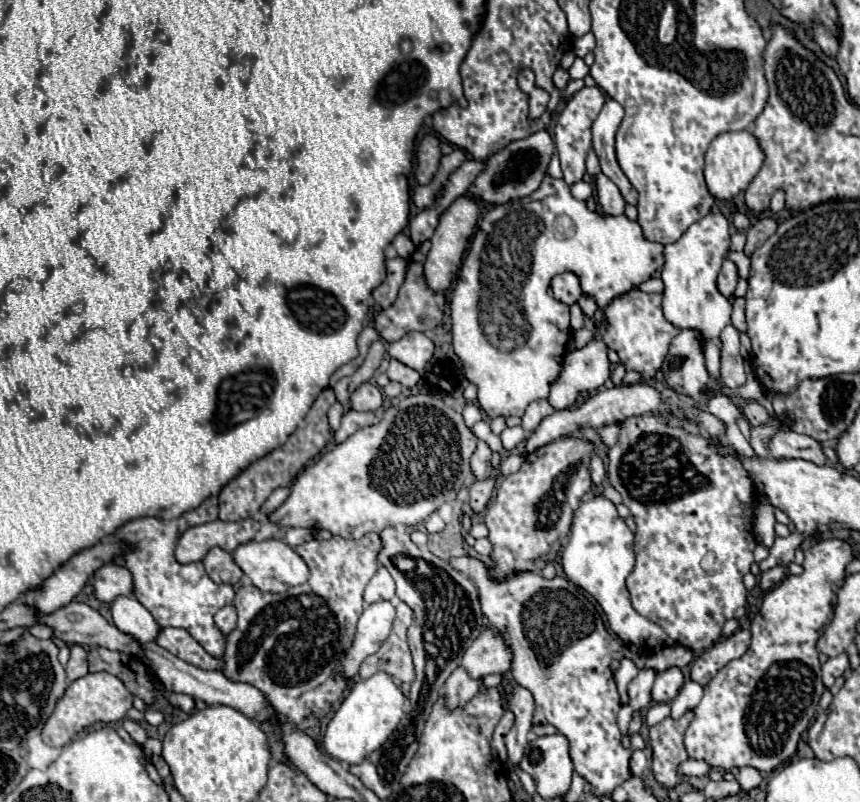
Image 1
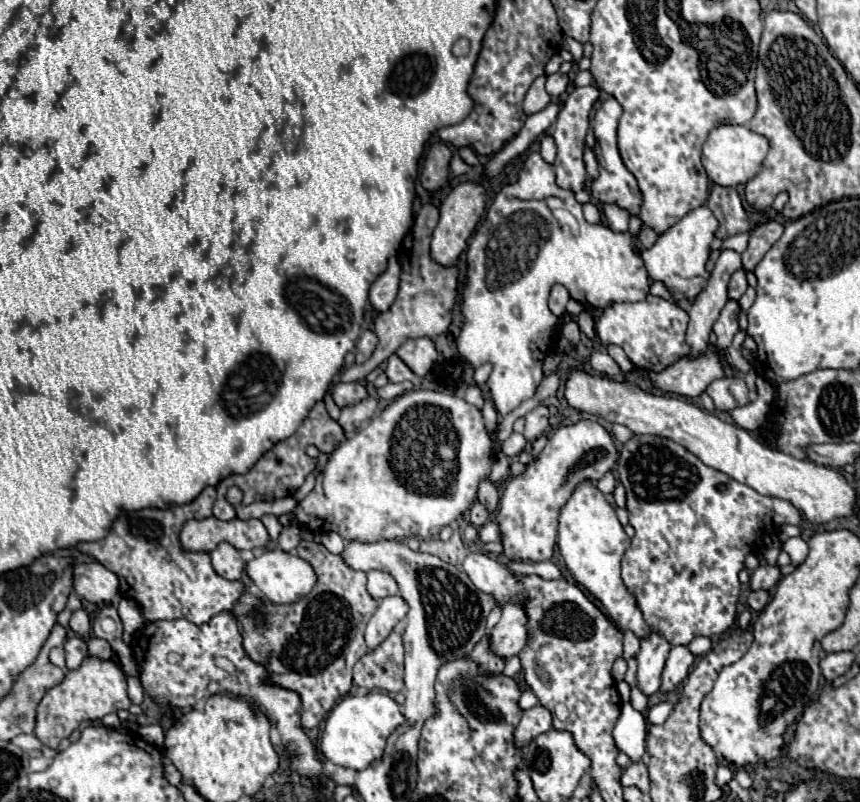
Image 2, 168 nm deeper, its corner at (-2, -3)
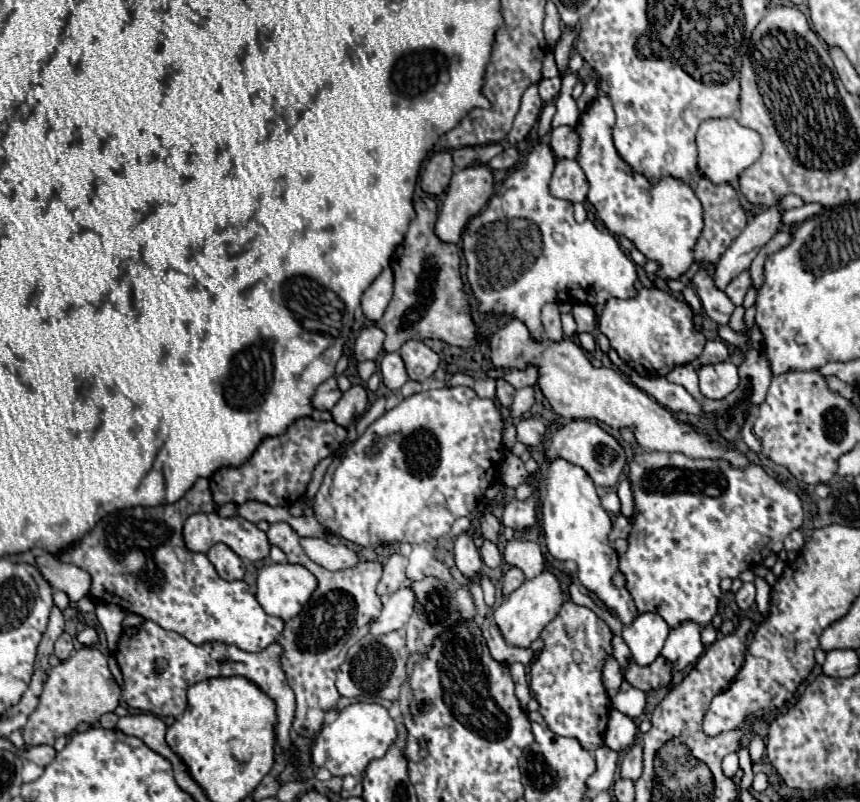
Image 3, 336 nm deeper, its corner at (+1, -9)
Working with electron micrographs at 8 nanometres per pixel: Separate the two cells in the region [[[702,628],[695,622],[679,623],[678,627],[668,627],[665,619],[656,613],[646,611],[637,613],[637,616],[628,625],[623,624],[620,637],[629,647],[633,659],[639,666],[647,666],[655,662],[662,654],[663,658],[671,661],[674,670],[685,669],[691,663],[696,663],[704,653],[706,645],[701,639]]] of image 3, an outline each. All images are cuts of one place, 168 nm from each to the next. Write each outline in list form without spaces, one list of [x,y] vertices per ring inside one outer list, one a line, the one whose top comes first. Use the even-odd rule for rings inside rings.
[[[646,611],[637,613],[628,625],[623,624],[620,637],[629,647],[635,662],[639,666],[647,666],[662,654],[669,632],[670,627],[661,615]]]
[[[695,622],[679,623],[678,627],[670,628],[662,649],[662,657],[673,663],[674,670],[685,669],[699,660],[706,648],[701,633],[701,626]]]

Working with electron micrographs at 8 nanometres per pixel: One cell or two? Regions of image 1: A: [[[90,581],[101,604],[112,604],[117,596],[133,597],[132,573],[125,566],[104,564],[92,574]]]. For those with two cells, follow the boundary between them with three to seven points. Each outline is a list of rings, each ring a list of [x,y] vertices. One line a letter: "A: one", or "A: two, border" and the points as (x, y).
A: one

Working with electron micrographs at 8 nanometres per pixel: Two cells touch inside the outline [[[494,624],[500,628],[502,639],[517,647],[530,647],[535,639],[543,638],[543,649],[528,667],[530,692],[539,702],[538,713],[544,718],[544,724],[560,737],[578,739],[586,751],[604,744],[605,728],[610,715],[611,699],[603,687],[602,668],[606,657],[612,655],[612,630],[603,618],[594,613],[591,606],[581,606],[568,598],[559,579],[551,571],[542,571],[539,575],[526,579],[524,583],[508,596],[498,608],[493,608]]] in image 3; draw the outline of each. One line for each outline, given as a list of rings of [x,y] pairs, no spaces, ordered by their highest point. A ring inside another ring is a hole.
[[[542,571],[539,575],[526,579],[506,601],[492,609],[494,624],[499,626],[502,639],[506,643],[517,647],[530,647],[531,643],[539,638],[545,625],[555,619],[567,599],[568,592],[563,591],[559,579],[551,571]]]
[[[568,598],[555,619],[545,625],[540,637],[543,638],[543,649],[528,667],[530,692],[540,706],[538,713],[544,718],[544,724],[556,735],[578,739],[583,749],[593,752],[604,744],[605,728],[610,715],[611,699],[603,687],[601,676],[606,657],[612,655],[612,630],[602,617],[594,613],[593,607],[577,605]]]

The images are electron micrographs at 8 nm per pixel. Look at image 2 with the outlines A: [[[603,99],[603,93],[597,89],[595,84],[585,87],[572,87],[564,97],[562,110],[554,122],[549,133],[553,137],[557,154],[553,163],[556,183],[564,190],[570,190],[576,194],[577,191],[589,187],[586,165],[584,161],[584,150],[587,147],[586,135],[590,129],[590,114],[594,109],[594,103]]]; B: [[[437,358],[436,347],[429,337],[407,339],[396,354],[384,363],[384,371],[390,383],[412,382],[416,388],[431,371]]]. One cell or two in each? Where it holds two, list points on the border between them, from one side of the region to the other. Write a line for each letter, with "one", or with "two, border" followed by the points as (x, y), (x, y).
A: one
B: two, border (395, 354), (408, 366), (420, 378)

